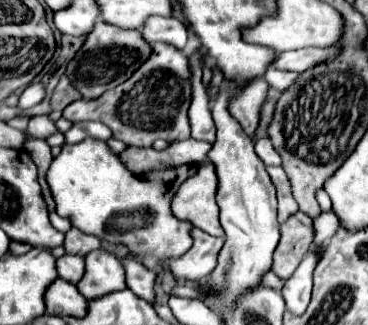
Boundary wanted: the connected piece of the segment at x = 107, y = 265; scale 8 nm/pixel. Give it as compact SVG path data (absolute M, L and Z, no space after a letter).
M103 248L89 252L85 256L85 266L87 270L83 278L79 280L79 284L75 286L87 300L93 300L93 298L125 288L125 270L119 258L113 256L111 252Z

